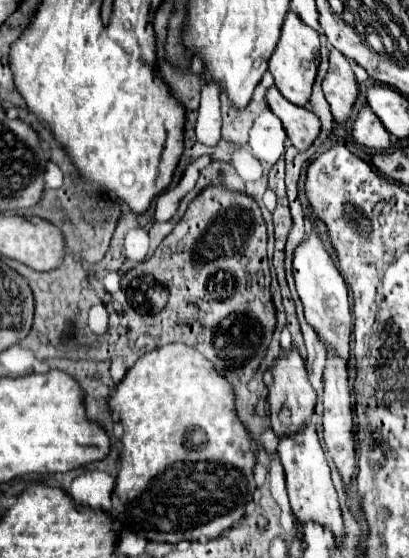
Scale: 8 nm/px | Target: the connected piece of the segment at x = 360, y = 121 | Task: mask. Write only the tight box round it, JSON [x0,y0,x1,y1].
[352,106,392,152]

